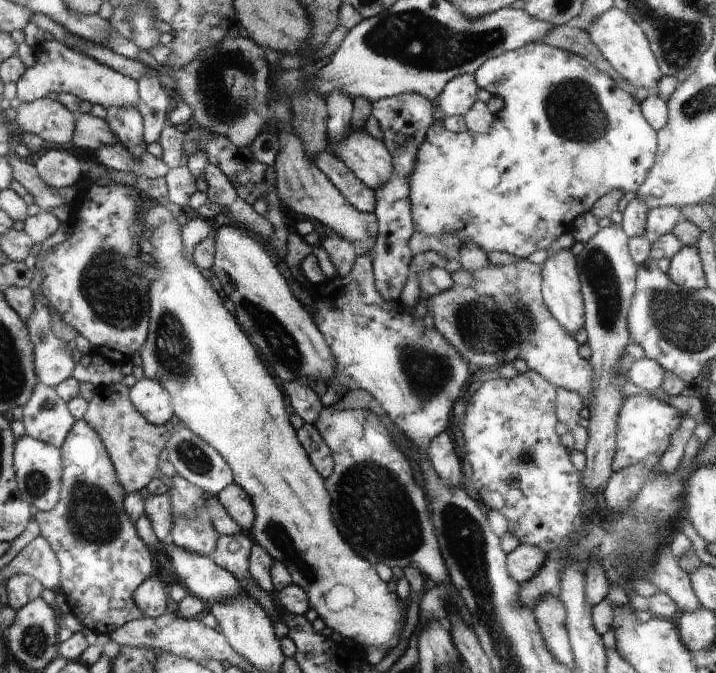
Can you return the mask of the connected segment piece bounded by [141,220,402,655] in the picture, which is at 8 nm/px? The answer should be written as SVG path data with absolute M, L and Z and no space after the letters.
M177 221L162 222L154 227L149 242L152 253L147 256L147 261L160 274L152 282L151 331L141 352L146 378L158 380L171 393L176 416L184 426L215 448L230 465L233 482L251 496L255 507L256 518L254 529L249 532L250 537L274 560L285 565L293 583L304 590L309 606L316 610L325 626L340 634L349 647L357 645L367 649L370 646L384 646L386 655L390 654L388 648L398 644L402 630L402 604L398 602L396 594L392 598L378 570L356 556L356 544L352 544L352 540L340 532L336 512L332 512L332 492L326 492L328 478L320 478L320 474L312 468L302 442L298 442L288 420L284 394L280 392L276 380L262 364L257 348L249 337L246 338L247 333L240 330L236 318L224 308L210 282L194 268L194 263L184 258L181 227Z

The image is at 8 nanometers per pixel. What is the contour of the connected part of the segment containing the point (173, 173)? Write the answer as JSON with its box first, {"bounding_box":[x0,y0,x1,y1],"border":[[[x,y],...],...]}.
{"bounding_box":[162,166,197,207],"border":[[[187,166],[175,168],[174,170],[169,168],[162,180],[168,186],[167,201],[171,207],[188,207],[190,198],[197,191],[197,178],[192,176],[190,169]]]}

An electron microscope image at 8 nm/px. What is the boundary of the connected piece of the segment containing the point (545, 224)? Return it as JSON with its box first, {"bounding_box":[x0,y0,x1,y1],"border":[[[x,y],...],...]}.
{"bounding_box":[408,43,658,259],"border":[[[528,43],[515,51],[508,51],[494,58],[488,59],[482,67],[473,74],[480,88],[485,88],[490,94],[497,95],[505,102],[504,108],[498,113],[497,120],[490,126],[490,132],[476,134],[476,132],[454,133],[444,127],[432,124],[426,134],[424,142],[418,148],[416,164],[410,174],[408,198],[411,206],[414,230],[426,236],[454,236],[461,244],[474,241],[484,253],[508,252],[520,259],[526,259],[536,250],[548,250],[550,242],[558,240],[560,234],[566,232],[566,224],[572,224],[576,216],[590,212],[599,198],[608,194],[612,189],[622,190],[629,196],[633,195],[646,182],[651,168],[655,166],[655,156],[658,154],[658,132],[643,114],[640,114],[640,104],[632,98],[632,93],[617,85],[612,77],[592,64],[587,57],[568,53],[564,49],[554,48],[545,44]]]}

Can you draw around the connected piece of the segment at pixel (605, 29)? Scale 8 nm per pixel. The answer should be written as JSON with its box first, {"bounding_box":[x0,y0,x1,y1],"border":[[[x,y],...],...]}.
{"bounding_box":[588,6,662,95],"border":[[[612,6],[604,14],[600,14],[600,18],[594,22],[594,26],[588,32],[590,40],[626,82],[637,89],[646,88],[650,95],[656,95],[656,84],[662,74],[658,70],[659,64],[656,64],[657,57],[651,48],[650,40],[646,40],[645,32],[638,28],[638,23],[631,13]]]}

